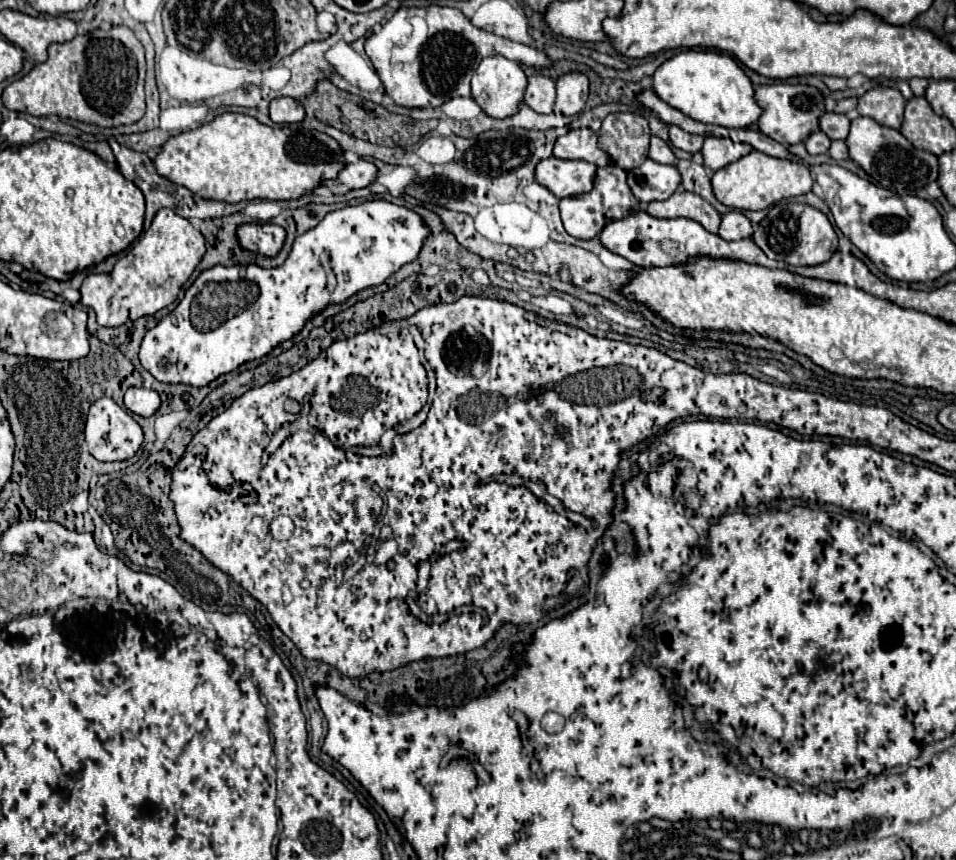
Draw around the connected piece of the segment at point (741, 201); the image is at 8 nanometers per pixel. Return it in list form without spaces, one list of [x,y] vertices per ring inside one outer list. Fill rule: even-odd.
[[[750,151],[748,155],[718,169],[712,175],[712,187],[714,187],[716,199],[728,207],[744,209],[744,211],[760,211],[780,199],[804,195],[812,189],[812,185],[814,181],[812,181],[810,169],[804,163],[770,157],[760,151]]]

